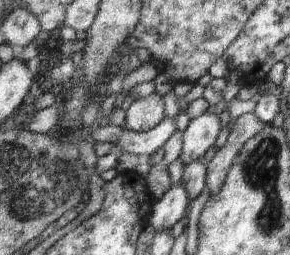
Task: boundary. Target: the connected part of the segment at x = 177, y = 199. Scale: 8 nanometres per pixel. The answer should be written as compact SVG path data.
M181 184L173 187L152 207L148 222L155 228L156 233L171 230L178 221L184 222L191 207L190 193Z

